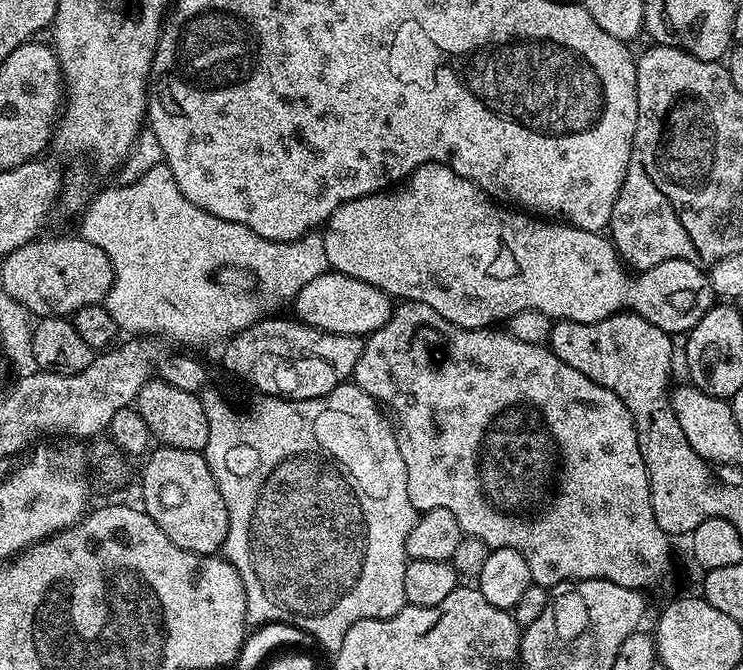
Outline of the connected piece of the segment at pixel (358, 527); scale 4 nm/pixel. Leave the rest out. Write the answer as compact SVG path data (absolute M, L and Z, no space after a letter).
M211 390L205 391L202 399L208 423L208 441L203 453L228 511L222 556L242 580L247 623L298 626L317 645L335 654L354 622L398 614L406 604L404 579L409 559L404 540L407 536L404 532L384 532L380 516L348 516L352 508L344 508L348 504L344 492L336 492L340 496L340 512L336 512L336 500L332 500L332 488L328 488L332 484L332 468L324 468L324 420L328 420L324 412L340 408L336 396L309 400L260 396L249 412L235 412Z

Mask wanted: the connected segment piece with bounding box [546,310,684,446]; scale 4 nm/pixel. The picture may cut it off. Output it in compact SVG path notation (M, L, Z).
M625 310L593 324L579 324L569 320L553 323L546 344L555 356L566 362L566 366L582 370L586 378L618 394L618 398L622 398L634 418L641 445L648 446L651 440L660 440L663 436L668 444L684 439L668 397L668 375L672 372L672 340L669 333L646 322L646 318Z

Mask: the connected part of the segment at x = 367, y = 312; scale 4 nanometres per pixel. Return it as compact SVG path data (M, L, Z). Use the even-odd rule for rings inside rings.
M329 270L314 278L314 282L306 282L306 286L302 286L294 301L294 307L295 319L311 328L367 338L391 318L394 300L388 293L366 282Z

